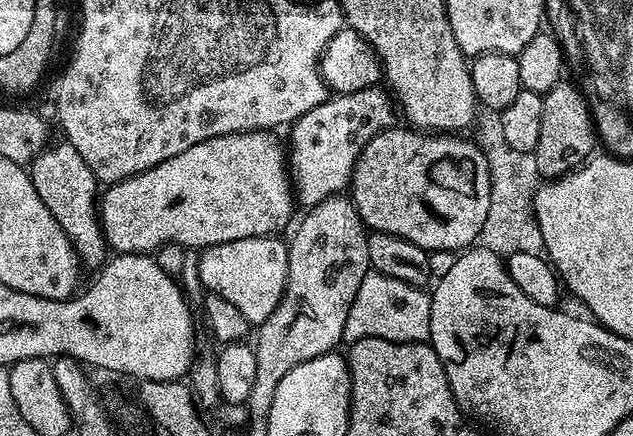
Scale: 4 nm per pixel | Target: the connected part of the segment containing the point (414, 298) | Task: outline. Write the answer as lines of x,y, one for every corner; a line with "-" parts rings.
370,272
363,276
351,312
347,312
344,341
352,344
364,338
382,338
392,342
428,342
430,328
431,297
422,287

